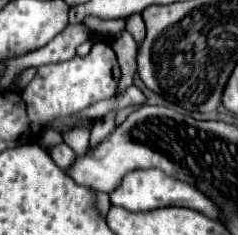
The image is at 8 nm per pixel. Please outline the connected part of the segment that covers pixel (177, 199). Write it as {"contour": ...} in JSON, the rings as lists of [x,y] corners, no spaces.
{"contour":[[[146,170],[146,172],[132,172],[130,176],[126,176],[126,180],[122,180],[122,184],[118,186],[118,192],[112,192],[110,194],[110,202],[116,204],[116,206],[130,206],[134,212],[146,212],[146,210],[154,210],[156,206],[186,206],[186,208],[194,208],[210,218],[216,218],[214,216],[214,204],[210,204],[210,200],[206,200],[206,196],[202,196],[200,192],[194,192],[194,188],[190,188],[190,184],[182,184],[180,180],[170,180],[170,176],[166,176],[164,172],[158,172],[158,170]]]}

